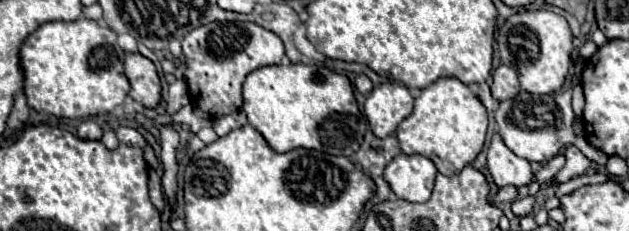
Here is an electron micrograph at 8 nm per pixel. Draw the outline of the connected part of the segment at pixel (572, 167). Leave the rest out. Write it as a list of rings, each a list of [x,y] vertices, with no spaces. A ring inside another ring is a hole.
[[[570,145],[566,149],[566,165],[556,173],[554,177],[554,185],[560,185],[560,183],[568,183],[572,177],[578,177],[578,175],[584,175],[586,169],[590,167],[590,161],[582,155],[582,151],[574,145]]]

